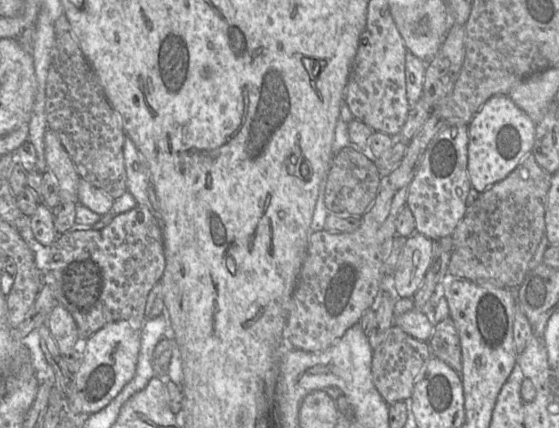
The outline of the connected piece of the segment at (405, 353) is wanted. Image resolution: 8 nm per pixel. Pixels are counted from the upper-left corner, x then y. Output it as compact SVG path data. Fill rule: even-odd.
M395 325L389 329L384 340L373 351L371 365L374 385L389 406L396 402L409 402L415 381L432 356L428 342L412 338Z

